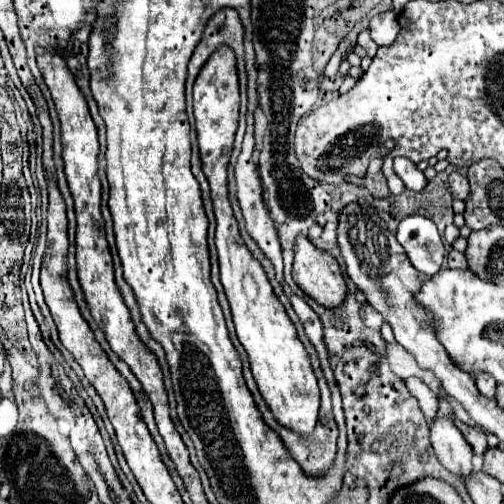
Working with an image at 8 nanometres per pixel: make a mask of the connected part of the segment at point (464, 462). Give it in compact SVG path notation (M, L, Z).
M437 416L429 426L431 444L439 462L453 474L467 478L471 474L473 450L465 442L463 434L453 424L451 416Z

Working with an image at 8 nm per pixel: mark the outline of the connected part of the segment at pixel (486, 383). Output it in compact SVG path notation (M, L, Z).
M479 374L477 376L477 388L485 398L495 398L495 390L497 390L497 382L493 382L493 378L489 374Z

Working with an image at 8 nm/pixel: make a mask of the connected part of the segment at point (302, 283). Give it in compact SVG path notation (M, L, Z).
M299 236L295 244L293 280L297 286L325 308L337 308L347 298L347 286L337 260L315 248L307 236Z

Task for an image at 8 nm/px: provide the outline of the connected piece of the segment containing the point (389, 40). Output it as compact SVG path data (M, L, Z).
M385 12L385 14L375 16L371 20L369 28L371 28L371 38L375 40L377 46L393 44L395 36L399 34L399 22L397 22L397 16L393 12Z

